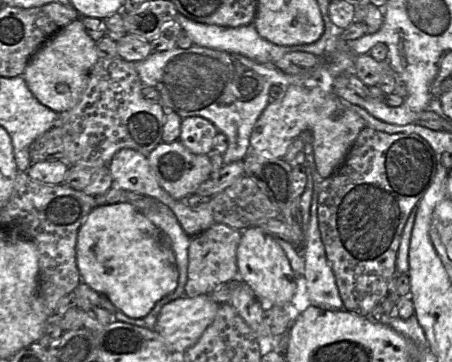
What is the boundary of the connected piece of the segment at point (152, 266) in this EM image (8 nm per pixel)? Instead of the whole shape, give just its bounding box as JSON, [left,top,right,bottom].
[76,202,179,318]

